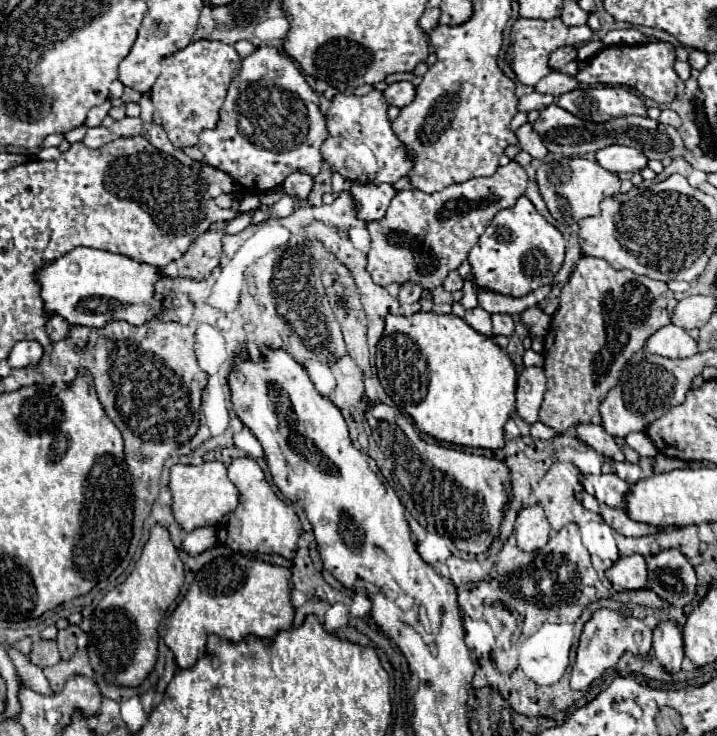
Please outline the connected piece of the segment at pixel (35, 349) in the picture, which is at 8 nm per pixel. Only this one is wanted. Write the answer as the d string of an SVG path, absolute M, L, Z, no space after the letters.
M18 341L8 355L8 363L10 367L28 367L28 365L36 365L42 357L44 349L38 341Z

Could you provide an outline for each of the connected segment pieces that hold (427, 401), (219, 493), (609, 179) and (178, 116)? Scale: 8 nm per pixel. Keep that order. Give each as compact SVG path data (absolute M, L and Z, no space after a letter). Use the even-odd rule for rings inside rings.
M418 311L410 317L404 315L388 315L386 317L386 329L382 339L378 341L378 353L376 353L376 369L378 369L378 377L382 381L382 387L386 389L386 393L392 397L392 401L406 411L414 423L418 425L418 429L426 435L436 437L438 441L450 441L456 445L466 445L466 447L482 447L482 449L500 449L504 445L504 423L508 421L508 417L516 411L514 407L514 393L516 393L516 367L512 363L512 359L494 343L492 337L486 337L482 333L478 333L474 327L470 327L464 319L456 317L456 315L436 315L432 311Z
M204 461L202 465L174 465L170 469L172 513L184 531L216 525L226 513L238 505L238 489L226 477L226 465L220 461Z
M562 157L558 161L544 163L536 171L536 181L548 205L548 211L558 223L570 223L570 221L578 223L584 217L598 215L600 201L620 191L620 177L586 157Z
M208 39L194 41L186 49L176 51L162 61L162 73L150 91L154 123L166 129L168 139L176 149L194 147L198 145L198 137L204 129L216 129L226 89L232 77L236 77L240 65L242 59L232 45Z

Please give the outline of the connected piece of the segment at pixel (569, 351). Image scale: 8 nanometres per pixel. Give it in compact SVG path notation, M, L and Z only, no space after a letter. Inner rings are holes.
M584 255L570 281L560 293L560 309L552 315L552 325L544 335L544 369L548 377L544 401L540 407L540 421L558 433L568 433L576 423L600 425L598 405L606 397L608 389L616 385L624 363L638 351L642 351L646 339L660 327L670 323L666 313L668 285L654 281L632 271L618 271L608 261Z

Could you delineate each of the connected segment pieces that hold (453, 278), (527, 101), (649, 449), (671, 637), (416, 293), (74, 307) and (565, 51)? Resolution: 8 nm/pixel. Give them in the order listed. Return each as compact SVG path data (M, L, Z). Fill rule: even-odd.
M450 271L442 285L444 285L444 289L446 289L446 291L450 291L450 293L452 293L452 291L462 289L462 277L460 277L460 273L458 273L458 271Z
M532 91L530 95L520 97L518 109L520 111L534 111L534 109L546 109L548 105L556 103L556 97L548 97L548 93L536 93Z
M630 433L626 437L626 443L640 455L640 457L654 457L658 453L658 449L654 447L654 443L648 439L646 433Z
M664 619L654 629L654 657L662 663L662 667L670 673L678 673L684 659L684 639L682 625L674 619Z
M406 281L406 283L400 287L400 295L398 295L398 299L400 299L400 303L408 303L408 305L410 305L410 303L418 301L420 295L422 295L420 285L416 285L414 281Z
M76 247L56 261L36 269L34 277L40 285L44 309L64 317L64 321L70 325L104 327L114 319L124 319L130 325L142 325L156 317L162 309L162 303L152 295L152 287L160 277L158 269L132 261L124 255L90 247Z
M560 47L560 49L556 49L552 55L550 55L550 59L548 59L548 65L550 65L550 69L562 69L566 63L570 63L570 61L574 61L576 59L576 47Z

